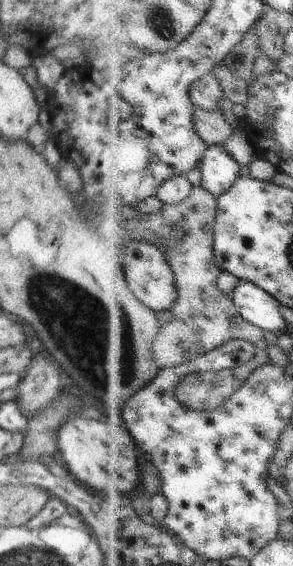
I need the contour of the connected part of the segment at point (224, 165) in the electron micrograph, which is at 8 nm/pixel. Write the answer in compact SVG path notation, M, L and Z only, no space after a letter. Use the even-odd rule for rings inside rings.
M212 146L199 166L203 174L203 187L222 197L231 191L243 176L244 167L227 153L226 146Z

